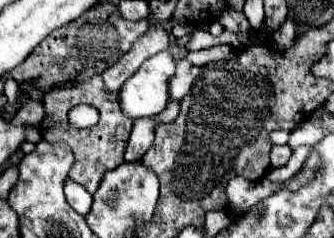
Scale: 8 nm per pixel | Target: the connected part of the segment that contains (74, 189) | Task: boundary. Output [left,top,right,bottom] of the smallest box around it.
[65,177,91,215]

